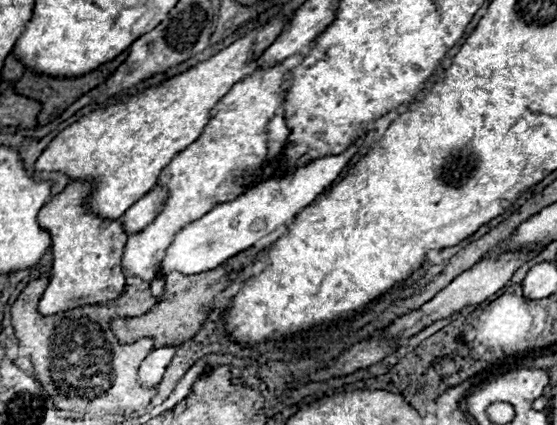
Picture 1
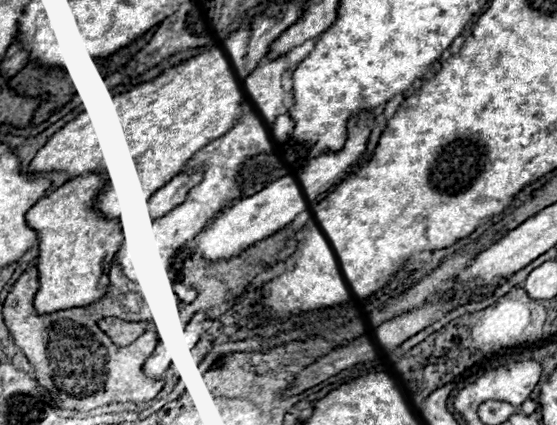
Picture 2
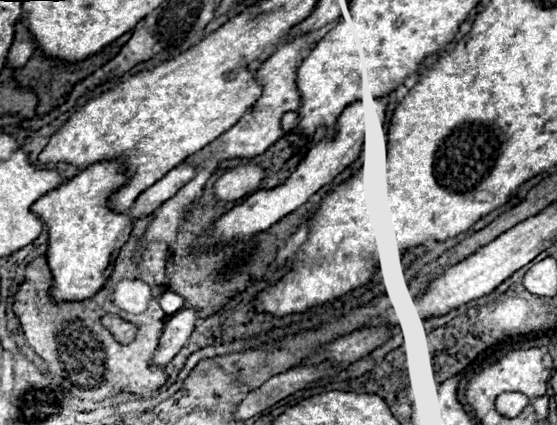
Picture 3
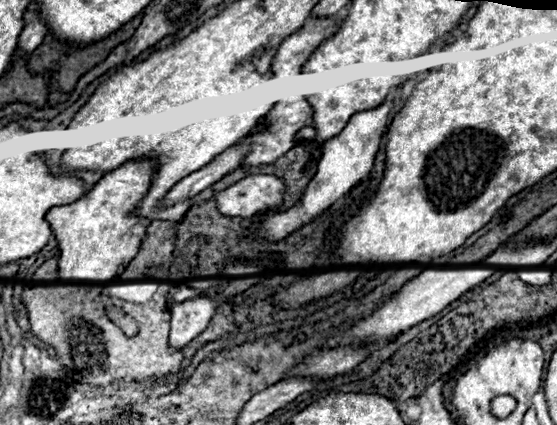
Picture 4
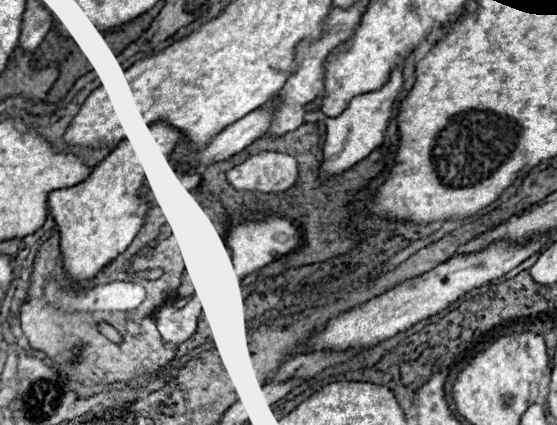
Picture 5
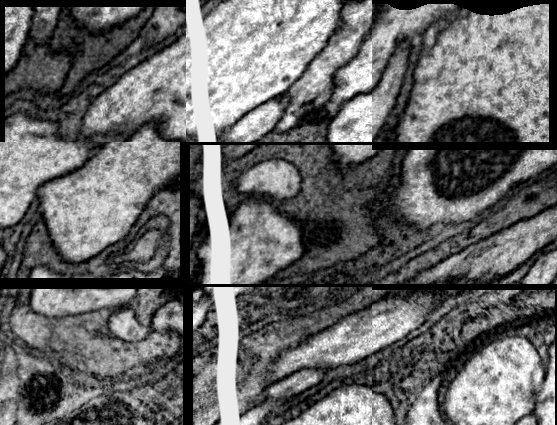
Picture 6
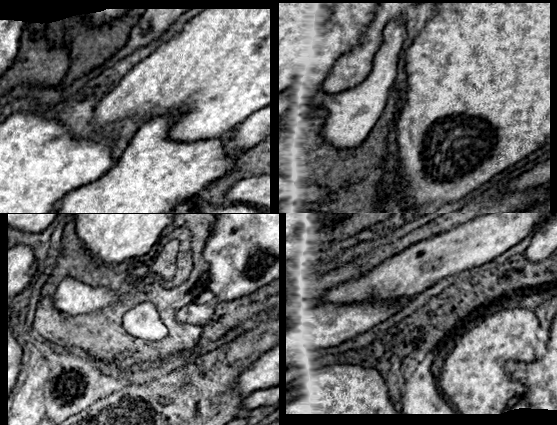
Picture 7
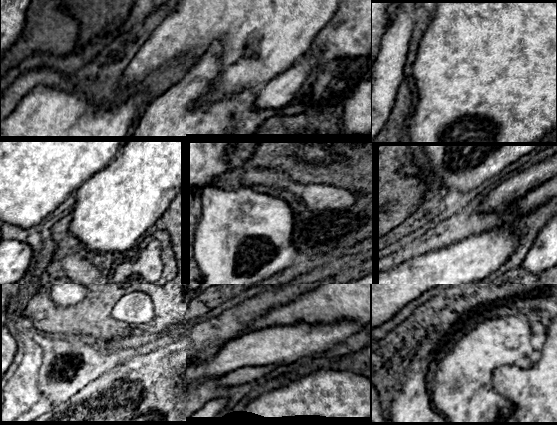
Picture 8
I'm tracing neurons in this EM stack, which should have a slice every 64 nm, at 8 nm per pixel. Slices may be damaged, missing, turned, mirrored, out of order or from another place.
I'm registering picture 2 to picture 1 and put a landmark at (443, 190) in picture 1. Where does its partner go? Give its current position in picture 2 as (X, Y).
(441, 194)

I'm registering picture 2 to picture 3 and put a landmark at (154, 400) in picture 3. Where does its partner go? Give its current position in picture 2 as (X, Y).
(156, 399)

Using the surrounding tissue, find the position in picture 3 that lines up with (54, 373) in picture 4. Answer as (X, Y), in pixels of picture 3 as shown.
(50, 380)

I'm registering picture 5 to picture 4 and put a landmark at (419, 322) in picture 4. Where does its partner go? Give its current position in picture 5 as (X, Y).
(428, 317)

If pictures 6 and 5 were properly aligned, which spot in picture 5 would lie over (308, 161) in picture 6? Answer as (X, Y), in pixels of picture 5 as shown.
(308, 155)

